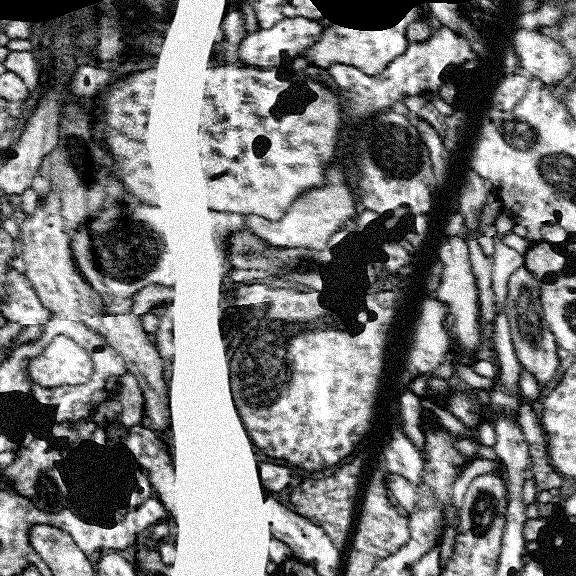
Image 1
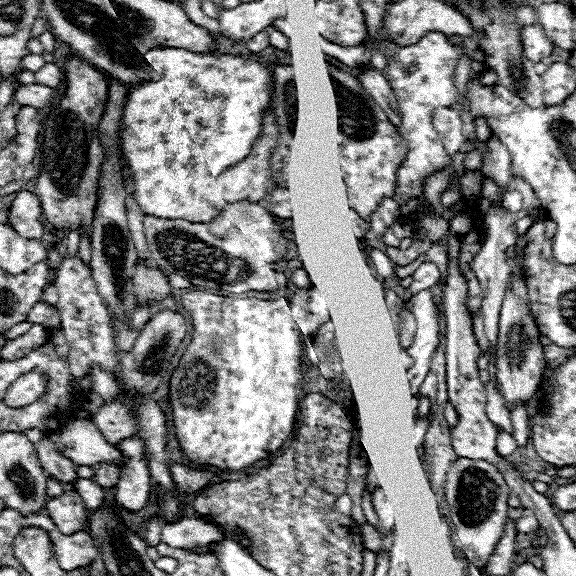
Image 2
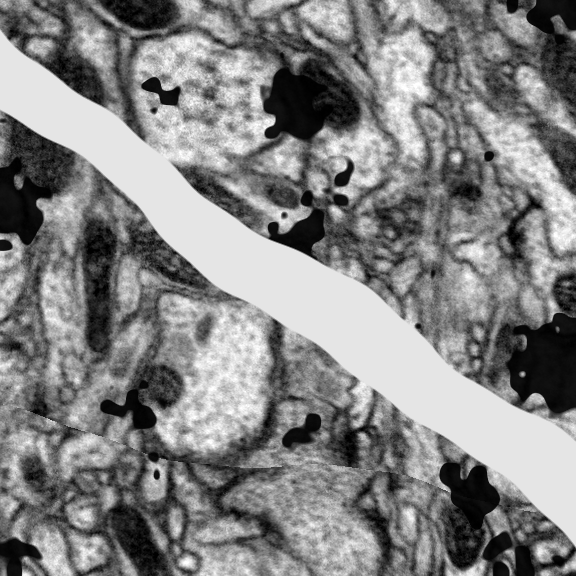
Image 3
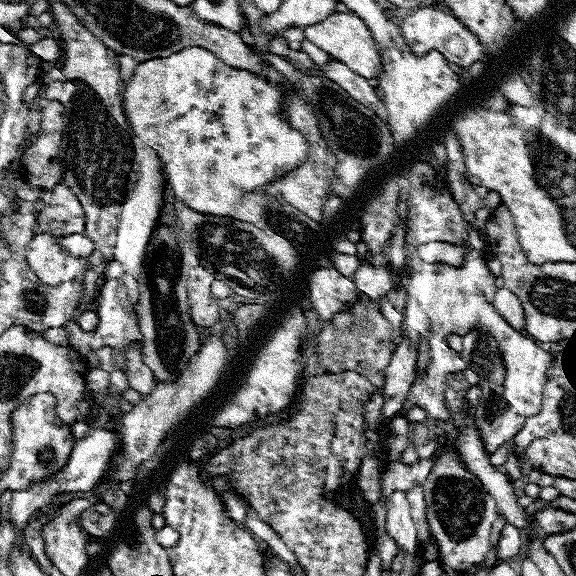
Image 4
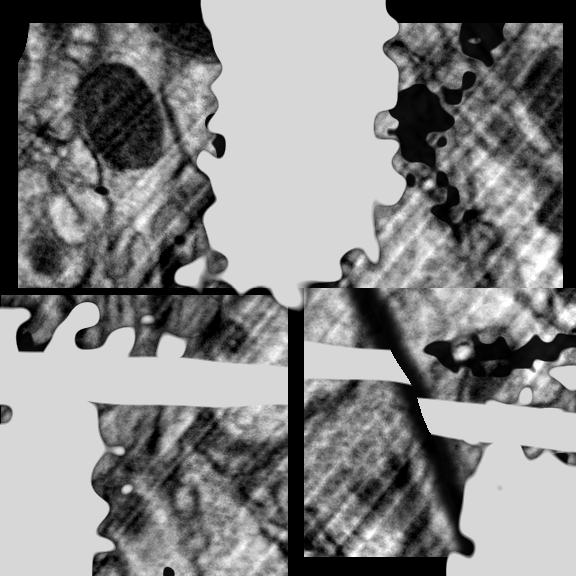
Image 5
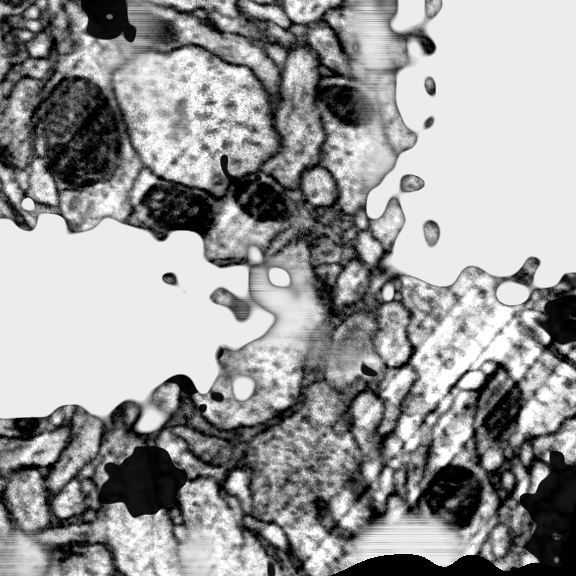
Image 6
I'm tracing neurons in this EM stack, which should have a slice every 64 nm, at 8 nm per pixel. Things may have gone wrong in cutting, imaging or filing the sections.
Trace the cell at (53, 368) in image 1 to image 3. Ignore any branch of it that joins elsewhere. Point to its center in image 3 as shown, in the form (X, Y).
(25, 470)

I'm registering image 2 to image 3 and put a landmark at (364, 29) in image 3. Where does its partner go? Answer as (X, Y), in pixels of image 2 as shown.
(380, 34)

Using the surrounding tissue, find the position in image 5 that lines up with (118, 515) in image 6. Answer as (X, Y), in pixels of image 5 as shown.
(130, 527)

